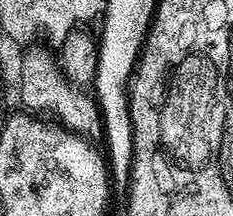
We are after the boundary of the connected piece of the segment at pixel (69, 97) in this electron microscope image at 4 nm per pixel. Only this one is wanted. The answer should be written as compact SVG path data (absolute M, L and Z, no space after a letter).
M35 49L26 50L23 55L23 87L20 106L26 112L52 117L65 130L72 131L90 141L100 140L103 135L103 120L96 98L92 94L84 95L86 93L84 90L69 83L61 71L60 62L54 56L52 59L45 51L31 50Z

